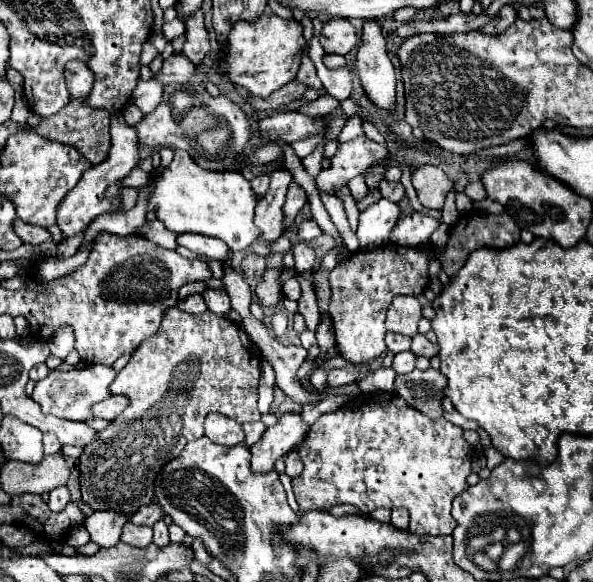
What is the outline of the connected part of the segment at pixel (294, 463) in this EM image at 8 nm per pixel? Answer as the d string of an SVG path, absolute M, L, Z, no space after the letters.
M288 452L288 456L286 456L286 474L290 476L290 478L294 478L294 476L300 476L302 474L302 460L300 460L300 456L296 454L296 452Z

